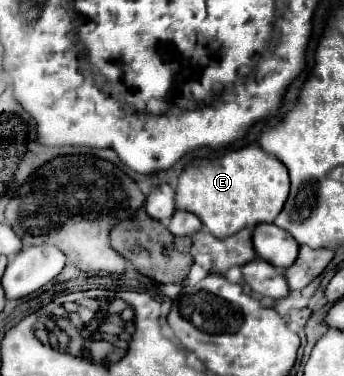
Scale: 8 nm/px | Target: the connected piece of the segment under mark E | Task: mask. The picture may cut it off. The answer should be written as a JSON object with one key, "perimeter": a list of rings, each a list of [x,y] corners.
{"perimeter":[[[257,145],[235,149],[219,159],[193,161],[179,175],[175,205],[201,219],[207,231],[219,239],[227,239],[241,229],[273,223],[281,213],[289,195],[289,177],[281,161],[263,153]]]}

